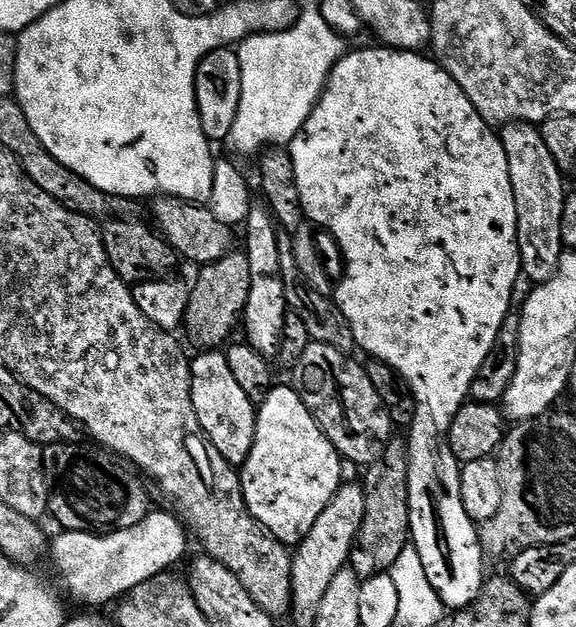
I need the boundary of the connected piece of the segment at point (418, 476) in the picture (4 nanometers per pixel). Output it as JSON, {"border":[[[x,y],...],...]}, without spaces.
{"border":[[[375,45],[369,51],[349,50],[344,58],[337,61],[336,67],[333,67],[332,74],[325,86],[320,101],[312,110],[311,117],[306,121],[304,130],[292,140],[290,144],[290,154],[294,161],[294,175],[296,184],[298,185],[298,193],[300,194],[300,206],[303,214],[313,219],[311,222],[317,228],[325,227],[330,234],[336,238],[336,243],[340,246],[340,251],[344,254],[344,259],[348,262],[348,268],[345,269],[345,279],[335,284],[334,300],[340,308],[339,314],[346,317],[346,321],[350,325],[350,329],[354,329],[354,337],[356,338],[356,346],[361,352],[369,351],[373,360],[390,365],[397,373],[408,382],[408,386],[412,388],[412,395],[416,398],[416,419],[412,422],[410,434],[407,436],[408,446],[410,448],[410,466],[408,469],[408,507],[410,508],[410,539],[416,548],[422,565],[426,569],[426,577],[430,581],[430,585],[434,585],[434,589],[438,593],[438,597],[443,601],[445,608],[448,609],[468,609],[471,608],[473,601],[479,597],[480,591],[484,588],[486,582],[486,574],[484,575],[484,559],[486,560],[486,552],[484,546],[480,543],[480,533],[477,524],[473,523],[472,518],[466,513],[466,509],[462,505],[462,493],[460,492],[460,469],[461,462],[453,453],[452,448],[448,446],[447,434],[452,430],[452,422],[454,417],[460,411],[465,403],[469,402],[472,391],[472,382],[476,379],[476,374],[484,367],[484,362],[488,359],[488,354],[496,347],[496,338],[500,335],[500,330],[504,327],[504,322],[508,319],[508,310],[512,307],[512,294],[516,291],[516,282],[522,279],[522,268],[520,266],[520,230],[518,229],[518,209],[516,208],[516,194],[514,193],[514,185],[510,175],[510,161],[506,155],[504,143],[500,139],[499,134],[490,126],[487,119],[483,119],[478,113],[478,109],[470,101],[470,97],[466,95],[463,89],[458,85],[458,81],[454,81],[454,77],[450,77],[450,73],[440,66],[435,58],[423,59],[423,54],[415,51],[403,52],[399,49],[393,49],[387,45]]]}

